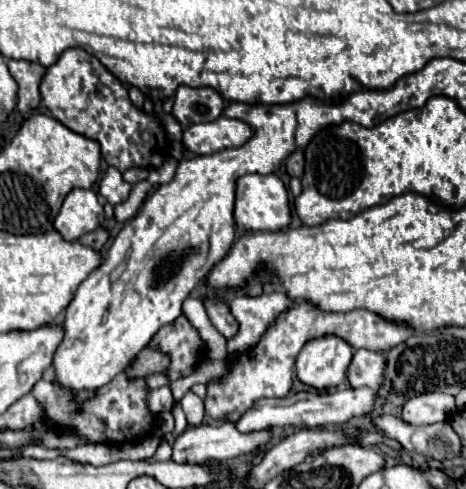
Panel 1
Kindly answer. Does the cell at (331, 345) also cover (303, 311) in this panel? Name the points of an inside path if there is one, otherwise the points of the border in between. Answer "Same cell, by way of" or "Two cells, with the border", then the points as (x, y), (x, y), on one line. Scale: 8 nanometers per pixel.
Two cells, with the border (295, 364), (302, 346), (308, 340), (320, 338), (320, 336), (326, 336), (326, 334), (340, 336), (340, 338), (343, 338), (352, 346), (353, 351)

